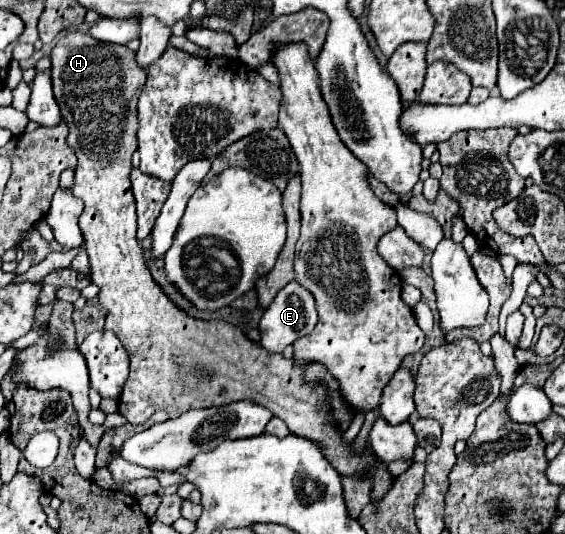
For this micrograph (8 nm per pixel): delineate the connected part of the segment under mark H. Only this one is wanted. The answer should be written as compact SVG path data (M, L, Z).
M69 30L69 32L65 32L63 40L61 40L57 46L53 46L53 50L51 50L51 64L53 64L53 66L51 66L51 78L53 78L55 100L57 100L59 108L61 108L63 120L65 120L67 126L69 126L67 142L69 142L69 146L75 150L77 158L79 158L77 168L75 168L75 186L71 188L71 192L73 192L75 198L83 200L83 204L85 204L85 210L83 210L83 214L81 214L81 218L79 218L79 228L81 228L83 238L85 238L85 252L89 254L91 282L99 286L99 296L97 296L97 298L99 298L99 304L107 310L105 330L107 330L107 332L113 332L113 334L121 340L123 348L127 350L127 354L129 354L129 358L131 358L131 372L129 372L129 378L127 378L127 382L125 382L125 386L123 386L123 392L121 392L121 396L119 396L119 414L123 414L123 416L127 418L127 422L131 422L131 424L143 424L143 422L145 422L153 412L157 412L157 410L165 410L165 412L169 414L169 418L177 418L177 416L181 416L183 412L187 412L187 410L191 410L191 408L211 408L211 406L231 404L231 402L237 402L237 400L251 400L251 402L255 402L255 404L271 410L273 416L281 418L281 420L289 426L289 432L291 432L291 434L297 434L297 436L309 438L309 440L313 440L313 442L319 442L319 444L323 446L323 450L325 450L325 456L329 456L331 466L333 466L339 474L343 474L343 476L355 476L355 474L365 474L365 476L369 476L371 482L373 482L371 504L379 504L379 502L383 500L383 496L389 492L389 486L393 484L393 474L387 470L387 464L377 458L377 454L373 452L371 446L365 446L361 452L355 452L355 450L353 450L353 442L345 442L345 440L343 440L343 430L341 430L341 428L331 420L331 416L329 416L331 410L329 410L327 386L325 386L323 382L307 382L307 380L305 380L305 370L307 370L309 364L303 364L303 366L301 366L301 364L297 364L293 358L287 360L283 354L269 354L269 352L265 352L257 342L249 340L249 338L241 332L241 328L237 328L237 326L233 326L233 324L229 324L229 322L225 322L225 320L221 320L221 318L217 318L217 320L199 320L199 318L189 316L183 308L179 308L179 306L163 292L163 288L155 282L153 274L149 272L149 266L147 266L147 262L145 262L145 258L143 258L143 256L145 256L143 246L141 246L141 242L137 240L135 198L133 198L131 182L129 182L129 172L131 172L131 168L133 168L133 166L131 166L131 156L133 156L133 152L137 150L137 98L139 98L139 94L141 94L143 86L145 86L145 70L135 64L135 54L133 54L127 46L101 42L101 40L91 38L87 32L83 34L83 32L79 32L79 30L77 30L77 32L75 32L75 30Z

